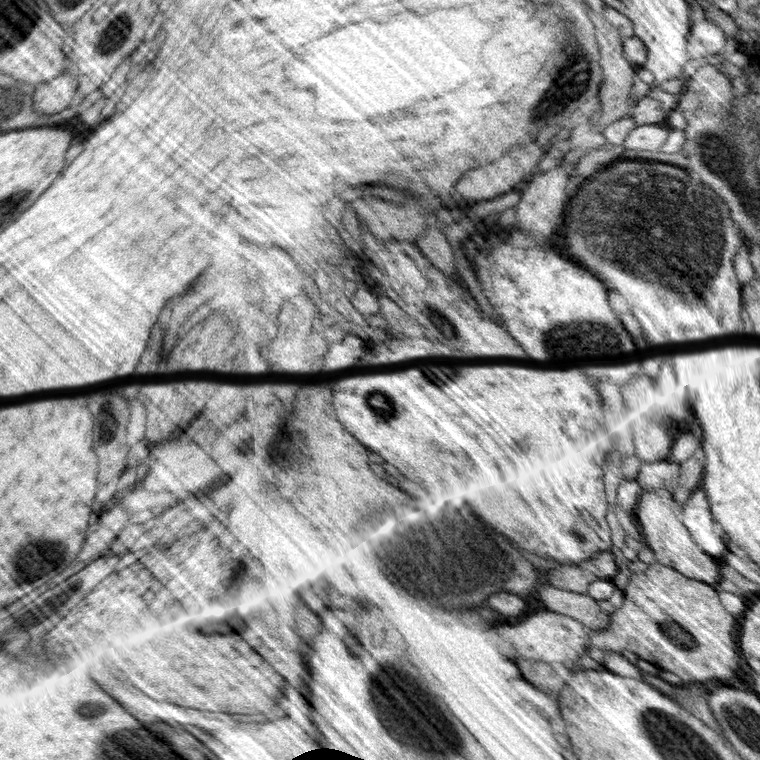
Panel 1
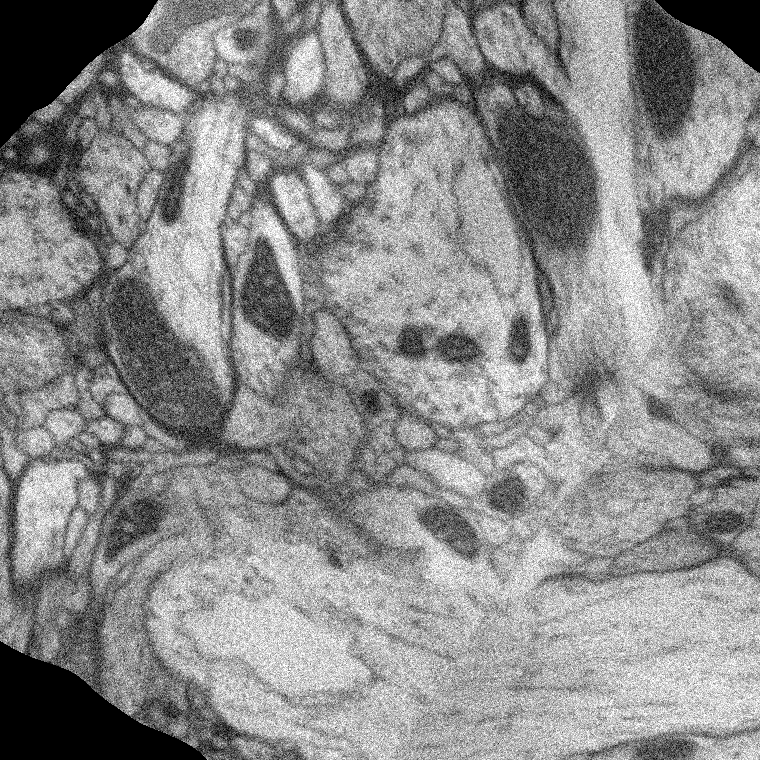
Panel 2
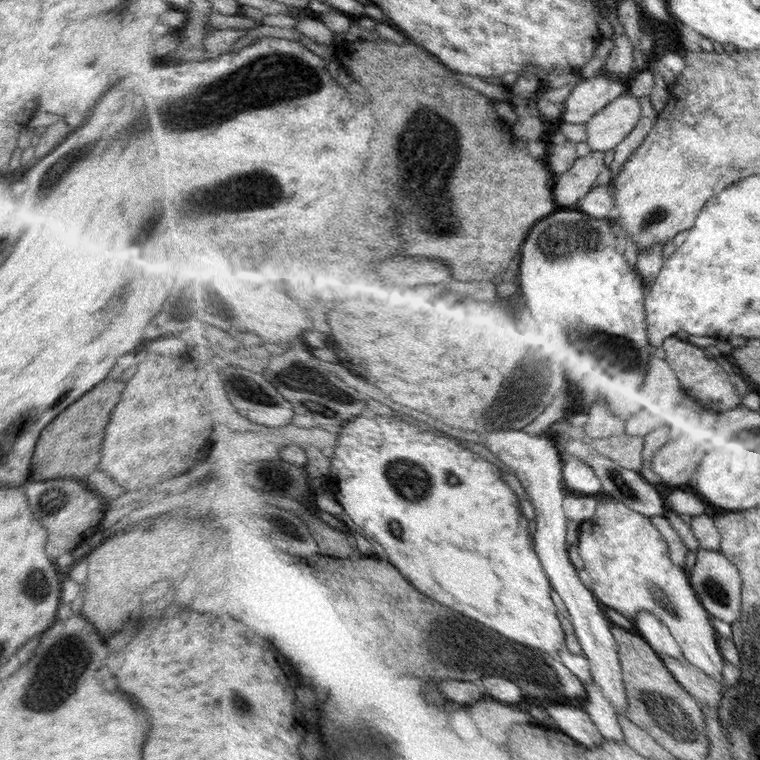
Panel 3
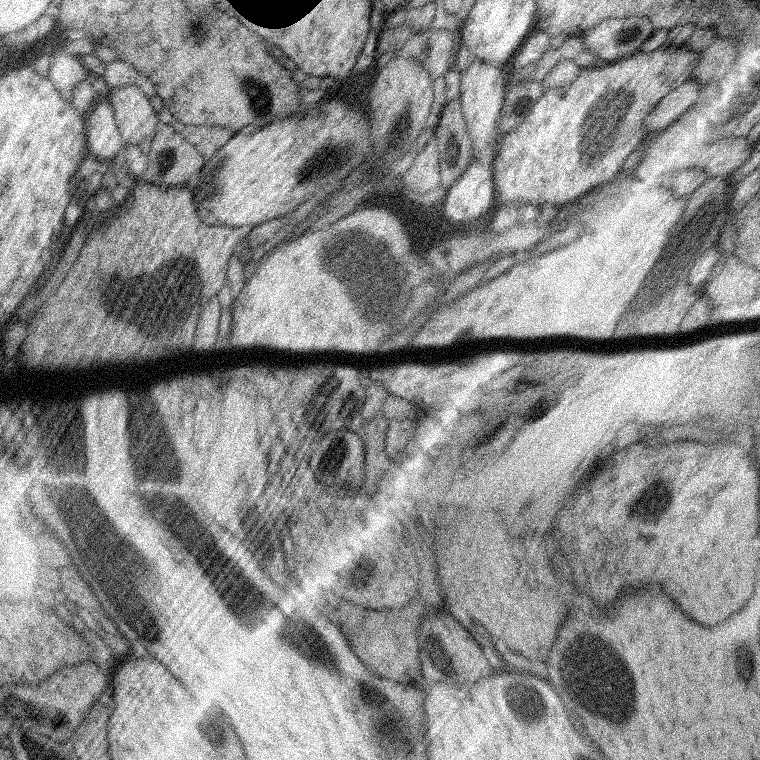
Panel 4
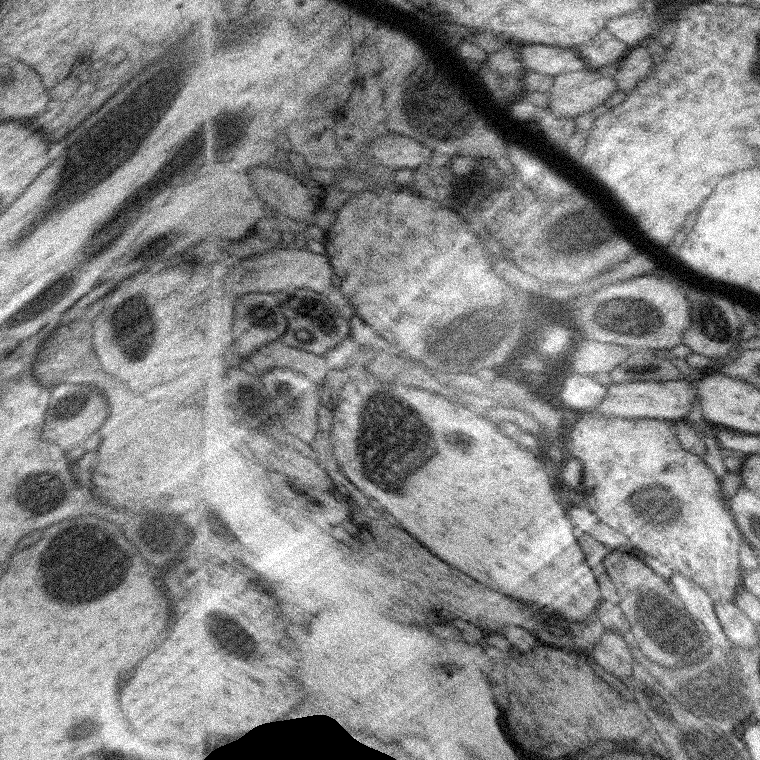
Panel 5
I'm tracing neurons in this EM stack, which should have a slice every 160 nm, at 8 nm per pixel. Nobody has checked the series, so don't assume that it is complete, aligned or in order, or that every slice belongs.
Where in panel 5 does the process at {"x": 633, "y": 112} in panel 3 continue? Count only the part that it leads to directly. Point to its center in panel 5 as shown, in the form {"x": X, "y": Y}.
{"x": 579, "y": 93}

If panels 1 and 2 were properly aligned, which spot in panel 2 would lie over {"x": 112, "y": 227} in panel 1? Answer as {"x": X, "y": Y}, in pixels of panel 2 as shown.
{"x": 587, "y": 671}

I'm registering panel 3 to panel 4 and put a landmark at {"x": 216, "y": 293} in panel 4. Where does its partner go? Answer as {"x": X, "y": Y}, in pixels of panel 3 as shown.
{"x": 445, "y": 275}

